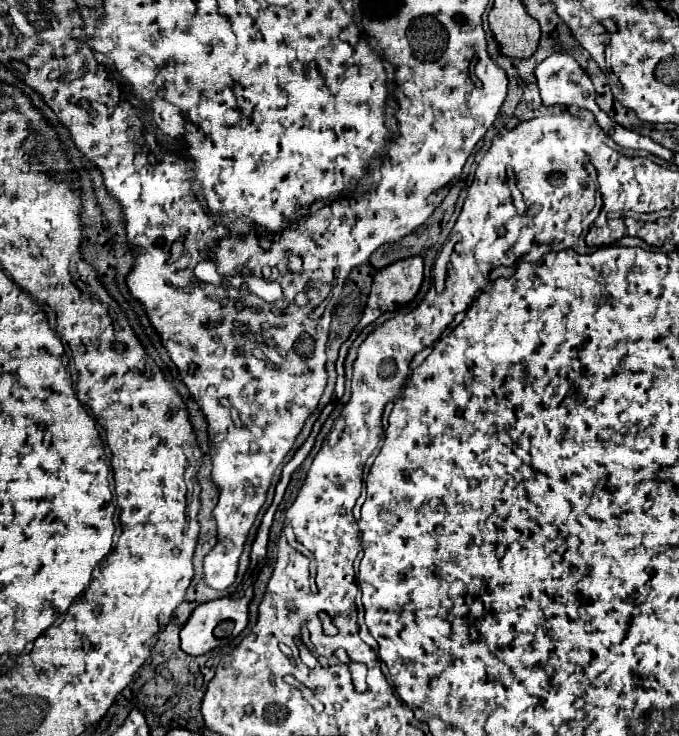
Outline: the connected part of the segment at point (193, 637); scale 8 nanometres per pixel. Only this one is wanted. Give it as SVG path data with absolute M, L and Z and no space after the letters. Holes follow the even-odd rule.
M245 592L239 598L225 596L225 598L203 604L205 608L203 606L195 608L193 614L189 616L189 620L185 622L185 626L181 628L181 650L185 654L191 654L191 656L199 656L199 654L205 654L209 650L217 648L217 646L225 646L227 642L237 638L245 630L245 626L249 622L247 620L247 606L249 606L251 598L253 598L253 592ZM203 610L207 610L207 612L203 614Z

